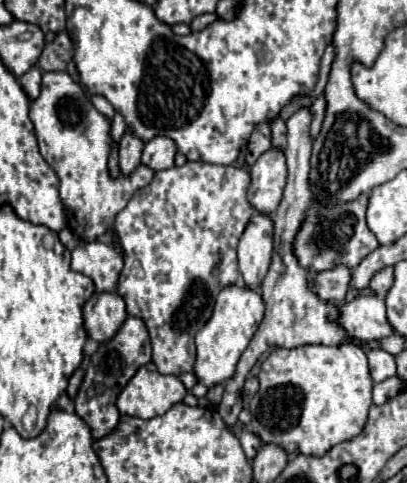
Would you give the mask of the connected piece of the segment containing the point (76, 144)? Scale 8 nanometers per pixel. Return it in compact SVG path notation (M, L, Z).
M43 72L41 94L33 100L29 116L35 124L41 156L61 180L59 192L69 230L77 238L93 242L111 228L113 218L125 208L129 198L151 182L153 170L139 164L129 176L119 174L113 178L109 174L107 162L115 144L111 138L111 120L95 110L87 92L67 72Z

